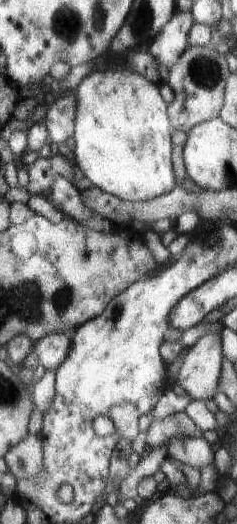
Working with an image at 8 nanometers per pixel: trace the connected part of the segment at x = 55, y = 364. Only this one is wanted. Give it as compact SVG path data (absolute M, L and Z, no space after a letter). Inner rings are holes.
M54 334L41 339L36 343L36 353L40 358L40 364L47 370L58 371L69 358L73 341L72 334Z

